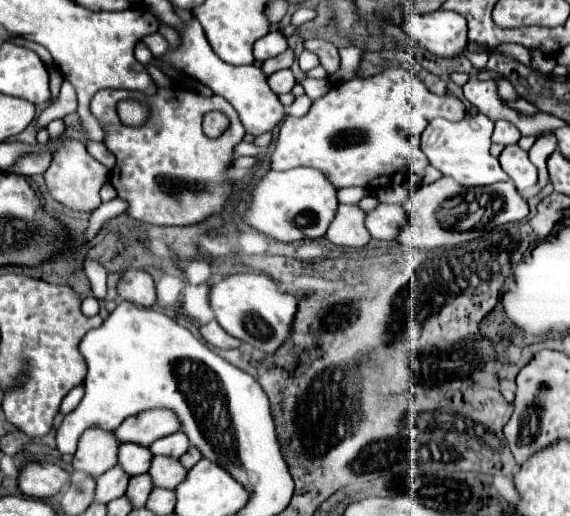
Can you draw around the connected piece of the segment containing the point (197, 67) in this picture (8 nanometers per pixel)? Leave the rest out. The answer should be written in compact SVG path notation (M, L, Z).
M193 19L185 25L185 31L181 33L181 47L177 51L171 49L161 59L155 59L155 65L159 65L159 61L173 65L179 71L199 79L213 93L225 97L237 109L247 133L253 137L273 131L273 127L281 121L281 117L285 117L285 107L281 105L279 97L269 89L263 71L255 65L229 65L223 59L219 59L217 53L213 53L213 49L209 47L209 41L205 39L205 31L203 31L201 23L197 23L197 19Z

